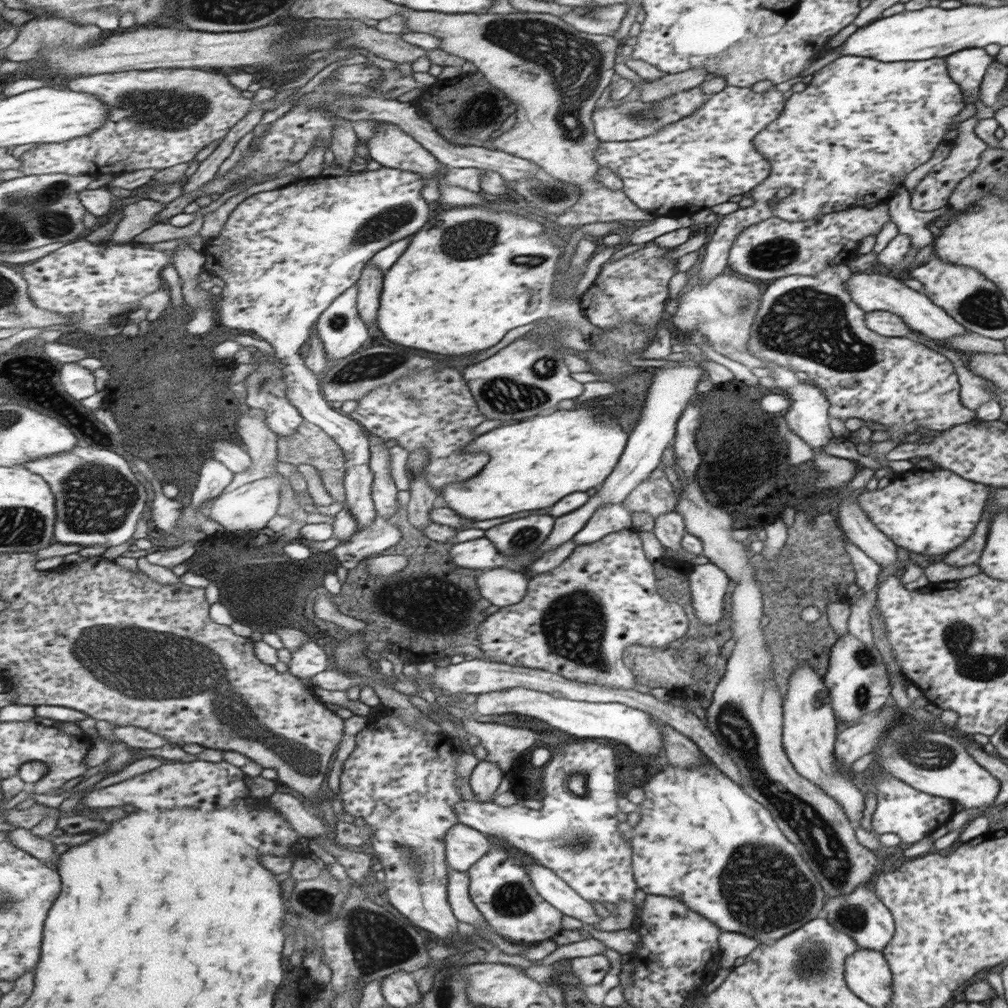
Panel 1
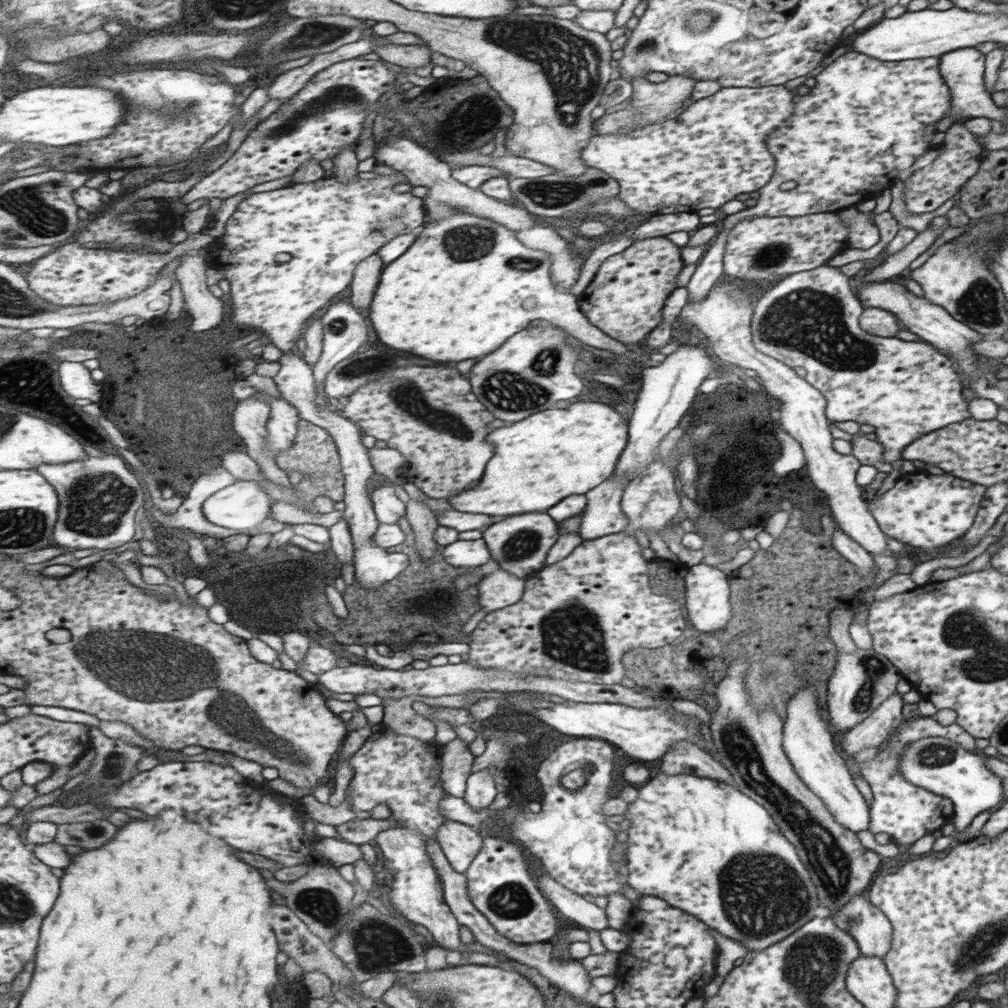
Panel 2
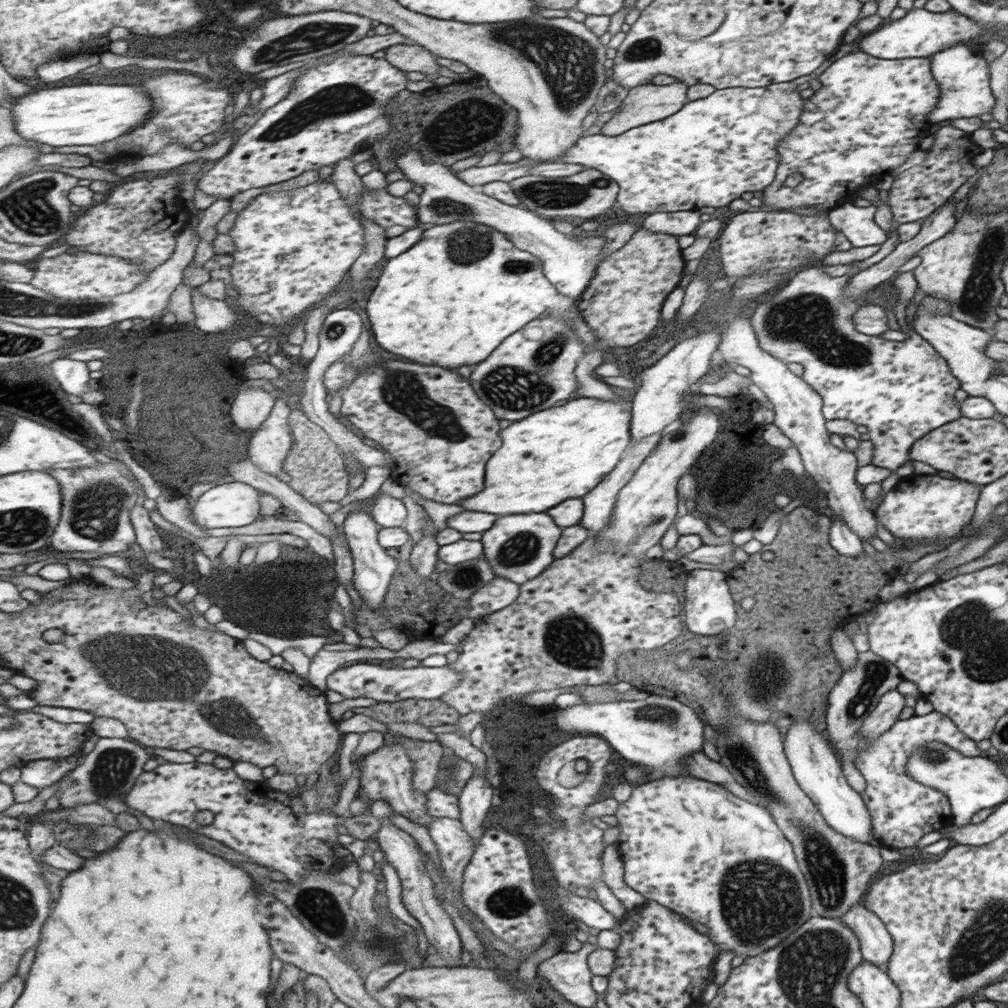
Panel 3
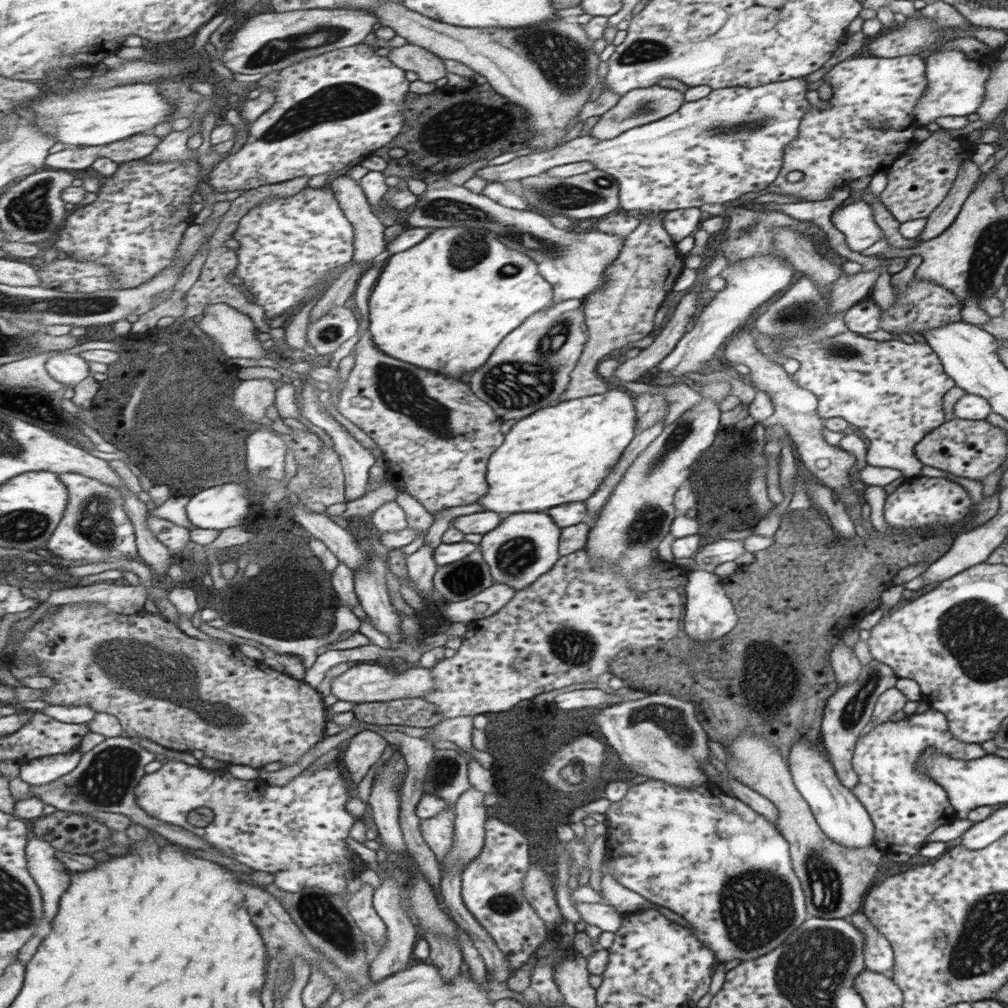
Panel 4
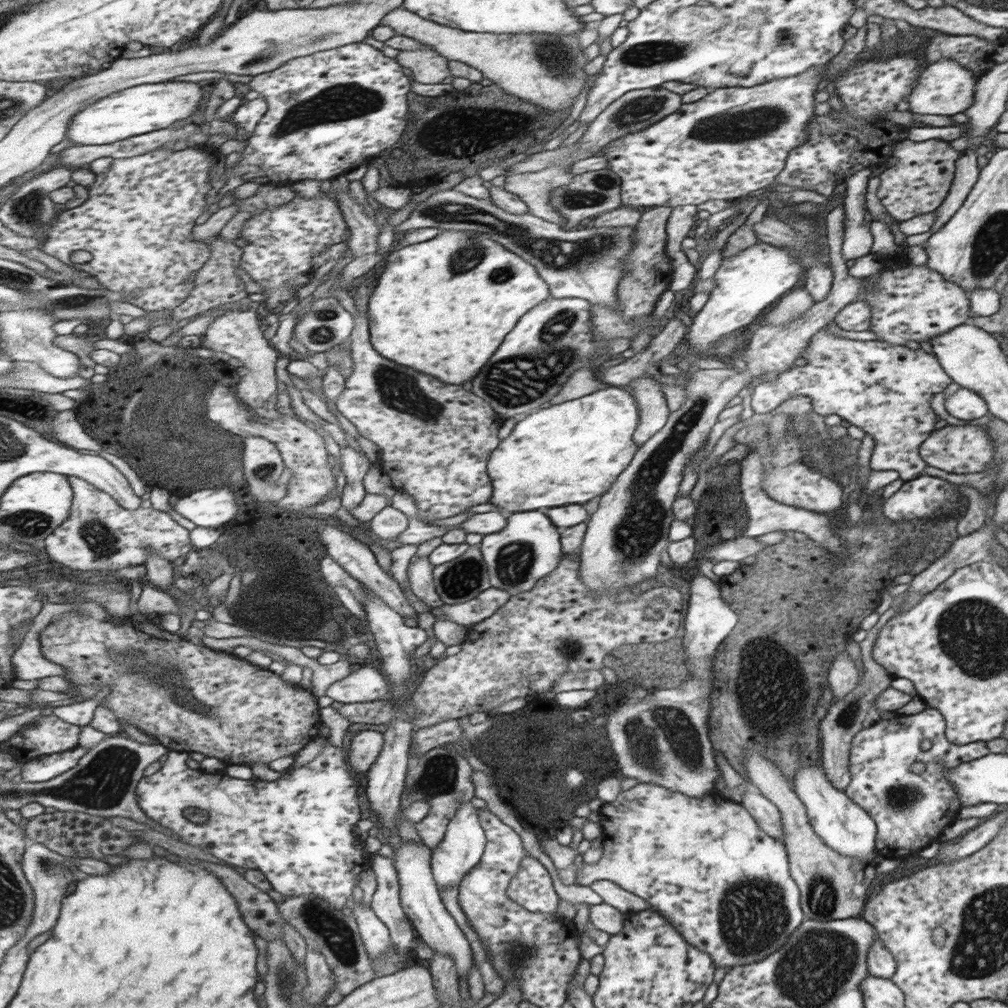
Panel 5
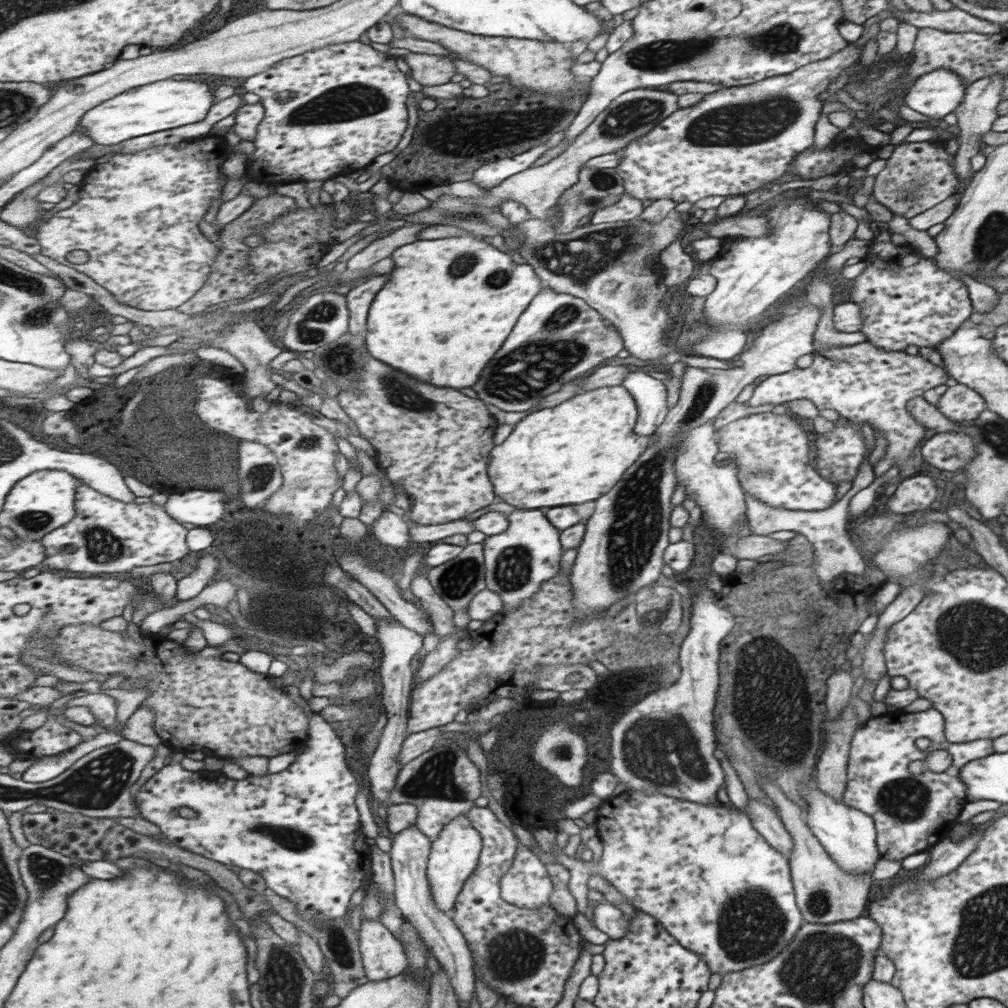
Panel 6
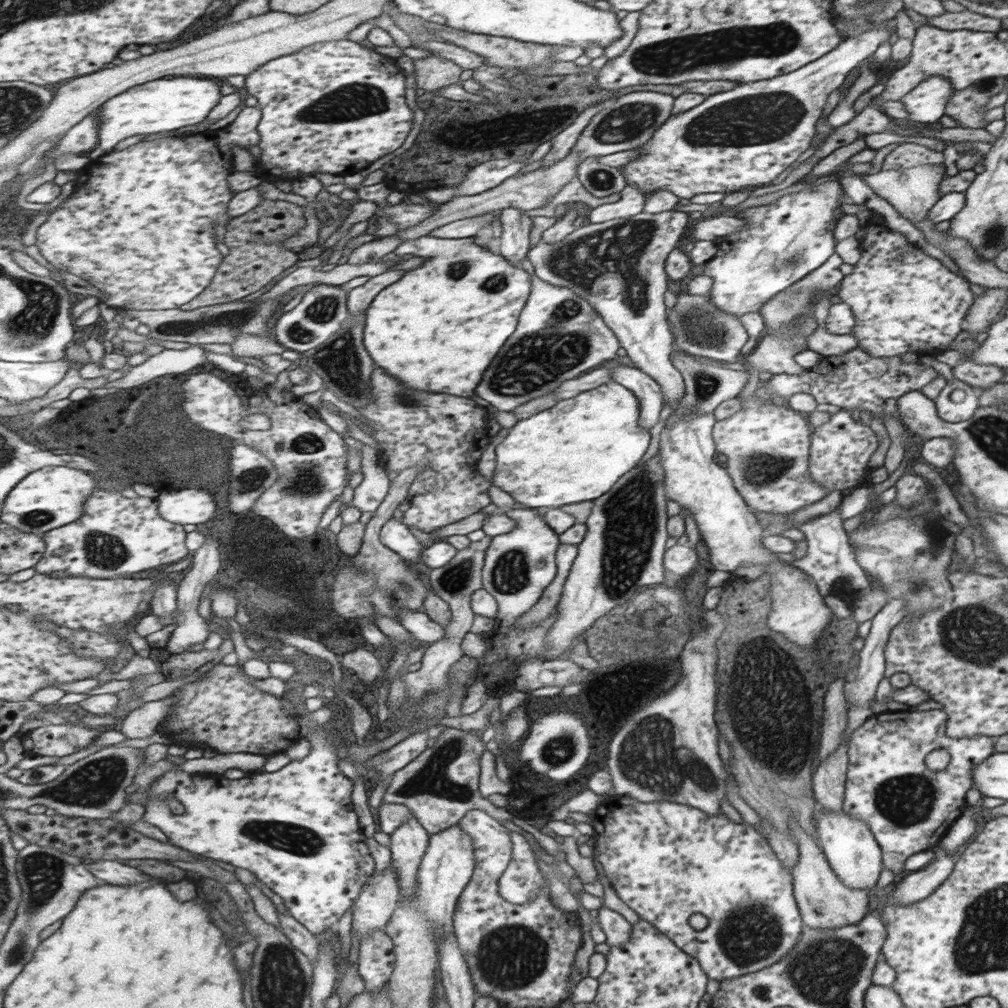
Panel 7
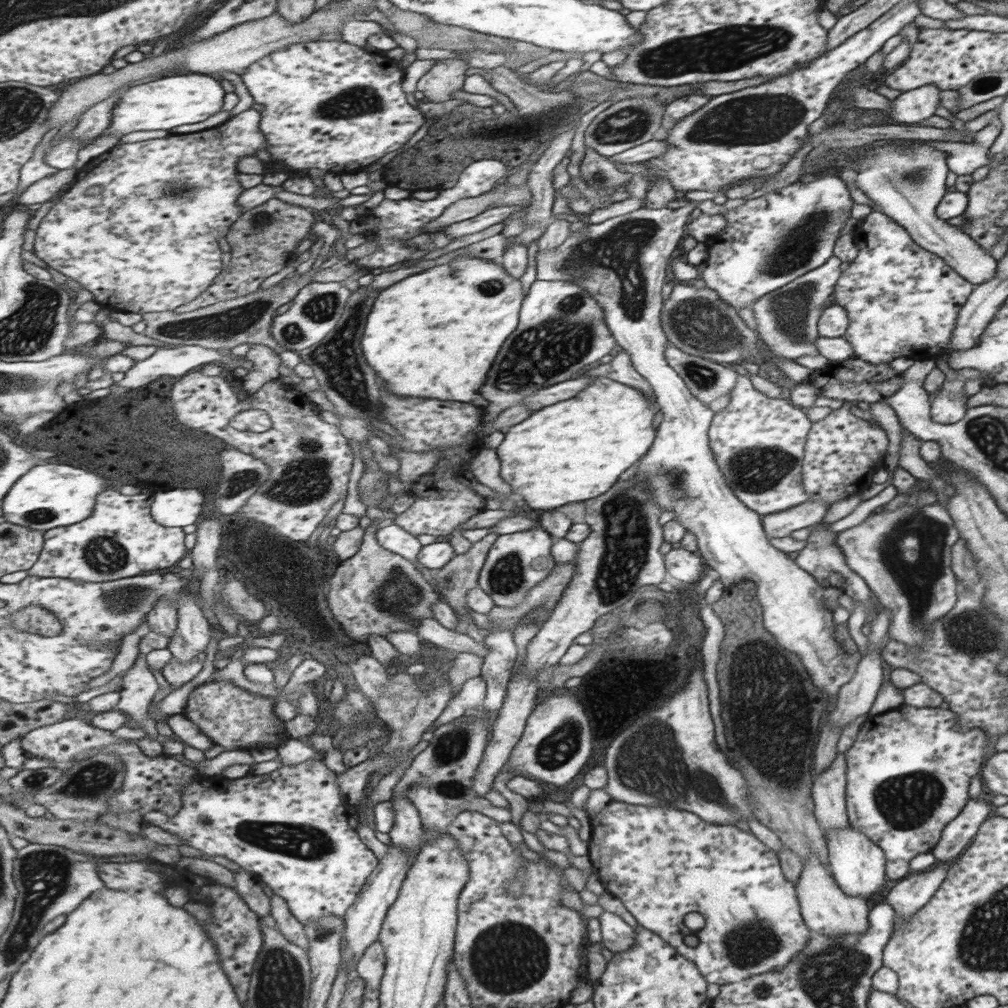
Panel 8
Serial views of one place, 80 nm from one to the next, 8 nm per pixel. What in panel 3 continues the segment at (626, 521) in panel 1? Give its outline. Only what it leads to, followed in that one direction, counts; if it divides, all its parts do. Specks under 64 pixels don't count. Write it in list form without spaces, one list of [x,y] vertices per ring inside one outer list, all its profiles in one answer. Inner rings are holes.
[[[659,433],[634,442],[634,445],[629,447],[629,452],[625,453],[625,458],[621,458],[620,464],[609,473],[609,476],[604,478],[603,482],[596,485],[597,490],[589,490],[585,494],[585,498],[581,498],[583,514],[578,525],[588,530],[589,534],[595,536],[610,525],[619,489],[625,486],[625,483],[643,462],[643,458],[656,448],[660,440]]]

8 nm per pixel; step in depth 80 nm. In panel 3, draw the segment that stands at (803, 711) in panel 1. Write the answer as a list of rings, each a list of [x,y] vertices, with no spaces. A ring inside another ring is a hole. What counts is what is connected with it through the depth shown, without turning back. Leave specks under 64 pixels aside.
[[[793,719],[785,731],[784,751],[792,766],[794,778],[804,793],[817,806],[826,823],[839,834],[857,842],[869,842],[869,815],[867,805],[861,802],[857,790],[849,786],[842,770],[841,758],[833,754],[827,740],[815,732],[807,719]]]

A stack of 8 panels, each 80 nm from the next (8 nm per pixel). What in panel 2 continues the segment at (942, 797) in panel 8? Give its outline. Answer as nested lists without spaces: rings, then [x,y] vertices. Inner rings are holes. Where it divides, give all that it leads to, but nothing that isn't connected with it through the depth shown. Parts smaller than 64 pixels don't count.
[[[919,717],[910,722],[902,721],[895,730],[890,734],[887,739],[889,743],[881,749],[881,751],[876,751],[876,755],[873,759],[865,761],[856,767],[856,771],[864,777],[865,782],[872,789],[871,804],[869,804],[870,812],[870,825],[869,832],[874,834],[889,834],[893,838],[895,844],[904,846],[905,844],[913,844],[915,840],[925,836],[925,834],[930,834],[934,830],[941,829],[945,824],[951,822],[953,817],[953,810],[951,810],[951,802],[947,798],[941,798],[941,795],[933,794],[932,791],[923,790],[918,786],[913,786],[911,782],[903,777],[899,773],[899,762],[901,756],[903,756],[904,745],[908,745],[910,742],[925,738],[925,737],[941,737],[949,739],[950,741],[956,742],[959,746],[962,746],[966,751],[976,752],[974,738],[961,727],[954,723],[947,726],[942,726],[935,721],[934,717]]]

